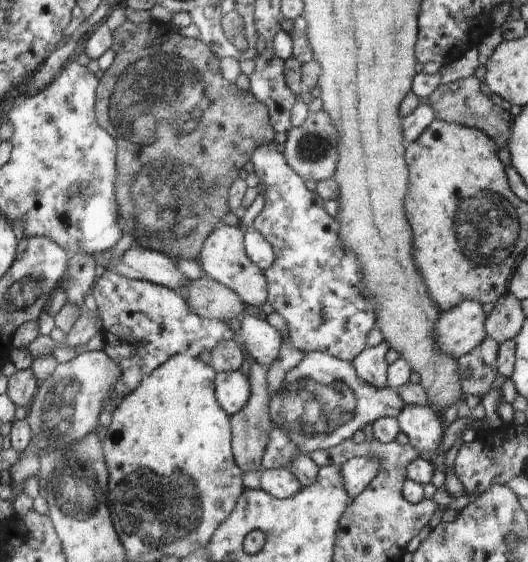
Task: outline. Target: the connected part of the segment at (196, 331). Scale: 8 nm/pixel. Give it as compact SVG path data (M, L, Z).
M106 270L94 282L91 293L96 300L99 319L103 325L101 334L105 344L104 351L122 369L122 376L113 385L109 393L109 406L105 405L105 407L114 407L117 401L138 388L144 378L150 376L156 368L162 366L171 357L179 354L199 357L202 350L208 349L208 351L212 351L222 341L235 339L235 331L227 322L201 318L188 307L184 297L176 290L163 285L156 285L148 280L135 280Z

